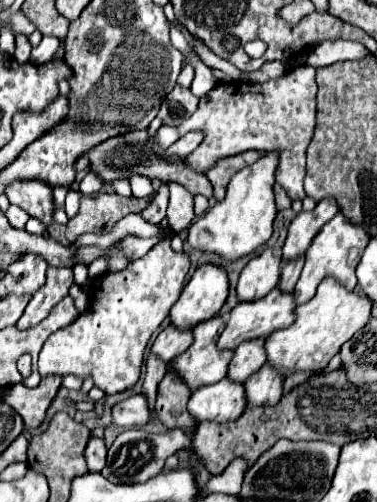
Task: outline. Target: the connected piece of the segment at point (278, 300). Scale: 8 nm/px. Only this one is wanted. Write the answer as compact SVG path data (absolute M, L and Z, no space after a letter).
M277 287L265 295L263 299L257 299L257 301L249 301L249 303L237 303L231 311L231 317L225 325L225 331L221 333L219 341L217 341L217 347L219 349L229 349L229 351L235 351L241 343L245 341L251 341L251 339L259 339L259 337L267 337L271 335L273 331L279 331L279 329L285 329L293 323L295 315L295 303L293 303L293 295L287 295L287 293L281 293Z

